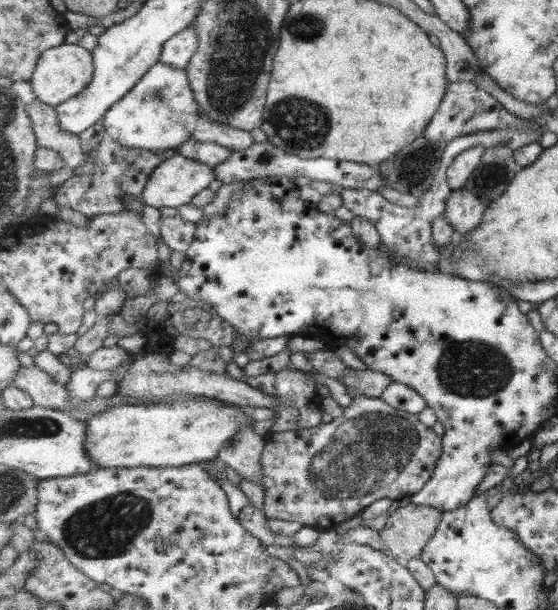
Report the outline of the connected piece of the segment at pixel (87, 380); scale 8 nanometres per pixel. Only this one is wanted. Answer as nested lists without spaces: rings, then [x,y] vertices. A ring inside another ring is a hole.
[[[80,366],[73,370],[70,383],[66,389],[70,392],[70,402],[82,402],[93,398],[97,392],[97,386],[105,380],[113,380],[111,370],[93,370],[87,366]]]

